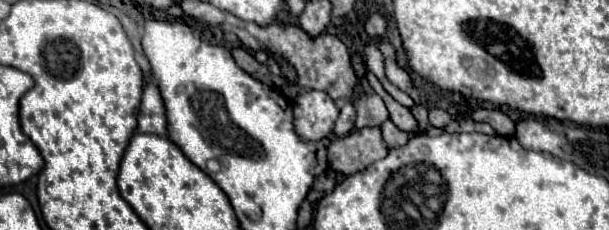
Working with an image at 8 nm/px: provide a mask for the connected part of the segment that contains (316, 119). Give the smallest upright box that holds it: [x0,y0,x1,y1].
[293,90,339,142]

